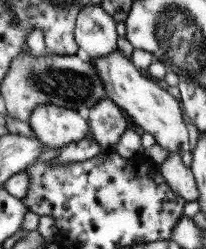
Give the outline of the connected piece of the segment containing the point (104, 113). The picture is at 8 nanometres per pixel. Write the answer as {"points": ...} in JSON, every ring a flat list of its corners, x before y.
{"points":[[108,98,97,100,88,109,87,118,89,136,99,144,102,152,113,152,115,142,124,129,130,126,129,119]]}

